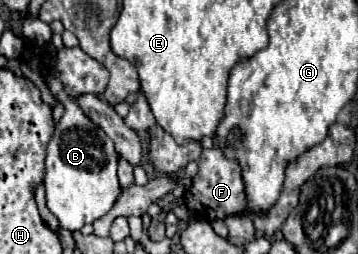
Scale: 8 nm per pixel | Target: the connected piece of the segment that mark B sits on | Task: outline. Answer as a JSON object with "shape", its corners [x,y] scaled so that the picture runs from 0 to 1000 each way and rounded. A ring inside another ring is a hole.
{"shape":[[[151,173],[117,181],[128,236],[140,244],[140,362],[151,386],[168,394],[179,417],[179,457],[156,488],[151,535],[134,559],[134,606],[128,606],[128,811],[134,827],[162,858],[168,898],[184,898],[196,913],[223,906],[235,882],[257,882],[263,866],[285,858],[307,835],[318,811],[335,724],[324,693],[324,583],[318,559],[207,409],[207,394],[184,370],[173,323],[151,299],[151,252],[156,252],[156,189]]]}

